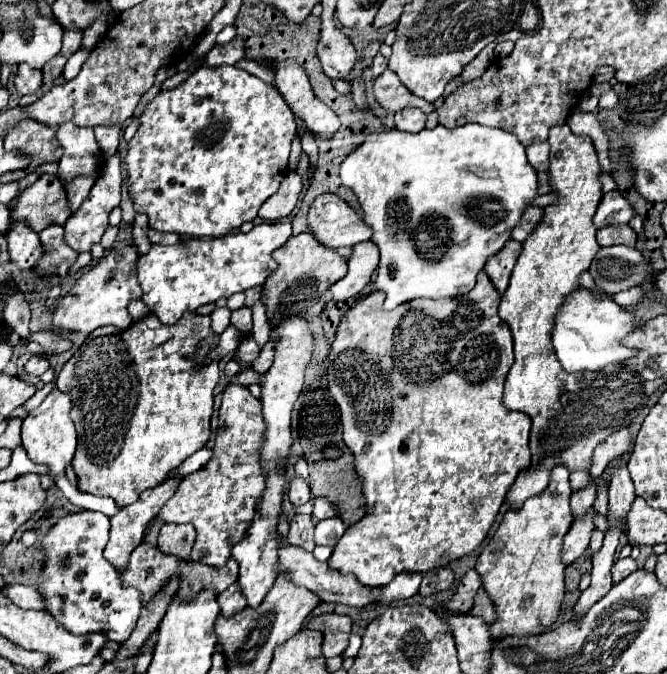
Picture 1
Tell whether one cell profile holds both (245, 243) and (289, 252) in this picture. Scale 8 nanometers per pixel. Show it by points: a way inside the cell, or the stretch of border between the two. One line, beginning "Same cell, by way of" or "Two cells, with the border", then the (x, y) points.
Two cells, with the border (262, 286), (271, 275), (271, 272), (274, 272), (277, 267), (272, 253), (281, 248), (292, 235)

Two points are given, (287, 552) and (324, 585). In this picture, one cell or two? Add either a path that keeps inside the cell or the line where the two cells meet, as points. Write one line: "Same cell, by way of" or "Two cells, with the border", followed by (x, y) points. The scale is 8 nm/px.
Same cell, by way of (324, 579)

